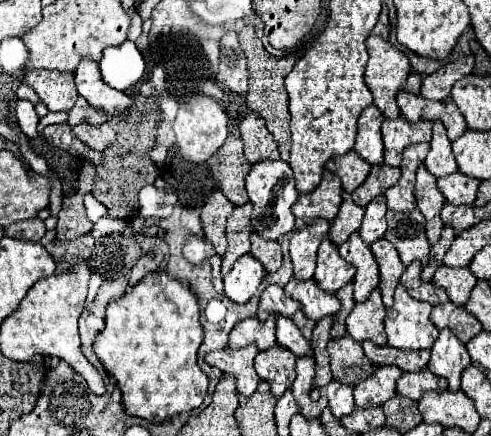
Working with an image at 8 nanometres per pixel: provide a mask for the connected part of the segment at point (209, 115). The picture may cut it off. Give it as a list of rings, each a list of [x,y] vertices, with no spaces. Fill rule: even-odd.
[[[194,96],[188,102],[182,102],[174,120],[174,134],[180,154],[194,164],[206,162],[216,150],[224,144],[228,136],[228,116],[224,108],[210,96]]]

